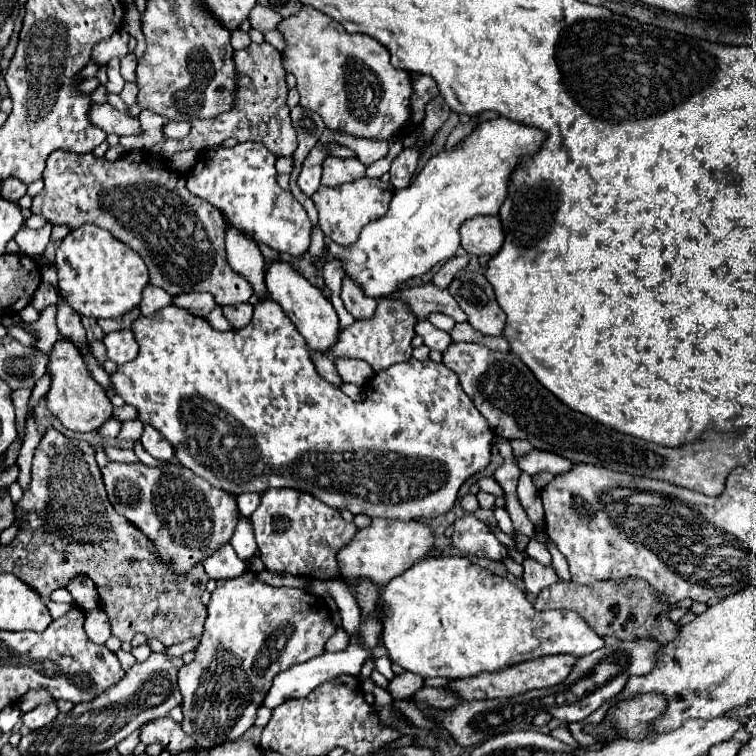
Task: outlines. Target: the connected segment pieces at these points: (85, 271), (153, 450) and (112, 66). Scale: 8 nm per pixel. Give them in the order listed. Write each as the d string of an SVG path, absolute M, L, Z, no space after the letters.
M90 223L70 231L60 243L56 251L56 267L64 301L80 315L94 319L122 317L126 311L138 307L142 289L150 285L150 275L142 257L106 229Z
M144 425L140 441L142 441L144 449L154 459L162 459L162 461L172 461L174 459L174 449L170 447L170 443L160 433L156 433L156 429L152 425Z
M108 63L108 81L106 81L106 91L108 93L120 93L124 87L124 79L120 77L120 63Z

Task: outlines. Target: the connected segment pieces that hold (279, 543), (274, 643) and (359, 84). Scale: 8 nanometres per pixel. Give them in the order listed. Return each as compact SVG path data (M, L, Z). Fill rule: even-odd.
M268 489L262 493L262 503L250 517L260 559L272 573L310 575L312 579L340 577L336 553L356 533L354 523L346 523L340 511L310 497L310 493L298 493L298 489Z
M252 571L228 581L218 581L216 591L206 607L208 617L204 623L204 635L196 647L192 663L182 665L178 673L178 685L182 693L182 729L194 737L194 741L208 751L214 745L240 739L256 721L256 711L270 689L270 681L276 673L286 671L296 663L304 663L310 657L324 653L324 643L336 633L336 625L330 619L328 607L318 595L304 595L304 591L288 591L288 587L270 587L262 583Z
M304 5L296 15L278 23L286 47L282 67L298 81L300 105L318 113L326 127L344 135L380 139L380 125L406 125L410 121L410 77L394 69L388 49L366 35L350 35L326 13Z

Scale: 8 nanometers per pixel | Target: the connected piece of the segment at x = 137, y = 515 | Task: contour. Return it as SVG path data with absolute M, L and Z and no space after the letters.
M108 463L102 469L104 485L108 499L116 513L126 517L136 529L146 533L146 537L154 543L158 559L164 561L176 575L188 573L194 565L206 561L210 553L218 551L224 543L230 541L234 535L234 529L240 521L238 503L236 497L230 493L222 493L222 489L214 489L208 481L202 481L196 473L190 473L190 469L184 469L184 465L166 463L164 467L148 467L144 463Z

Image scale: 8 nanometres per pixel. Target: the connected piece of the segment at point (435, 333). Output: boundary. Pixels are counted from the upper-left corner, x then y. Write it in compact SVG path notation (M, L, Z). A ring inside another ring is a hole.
M428 319L418 321L414 327L416 327L416 329L414 329L416 335L420 335L420 337L424 339L424 345L428 345L430 349L436 349L436 351L440 351L440 353L444 353L446 347L450 345L450 341L452 341L446 331L436 329Z

